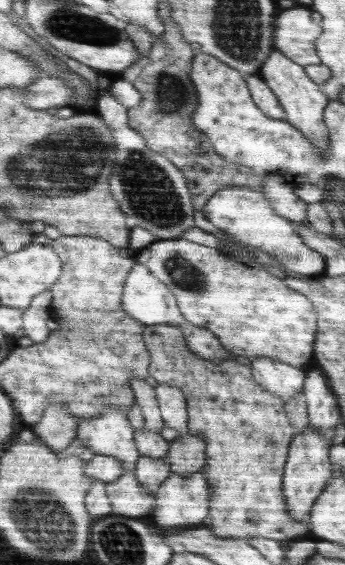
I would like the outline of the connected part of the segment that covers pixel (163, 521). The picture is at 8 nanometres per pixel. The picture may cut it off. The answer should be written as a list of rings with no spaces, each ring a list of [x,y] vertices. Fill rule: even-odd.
[[[204,471],[194,472],[188,476],[170,473],[165,481],[160,483],[155,492],[155,499],[150,515],[155,524],[164,530],[190,530],[208,522],[209,484]]]

